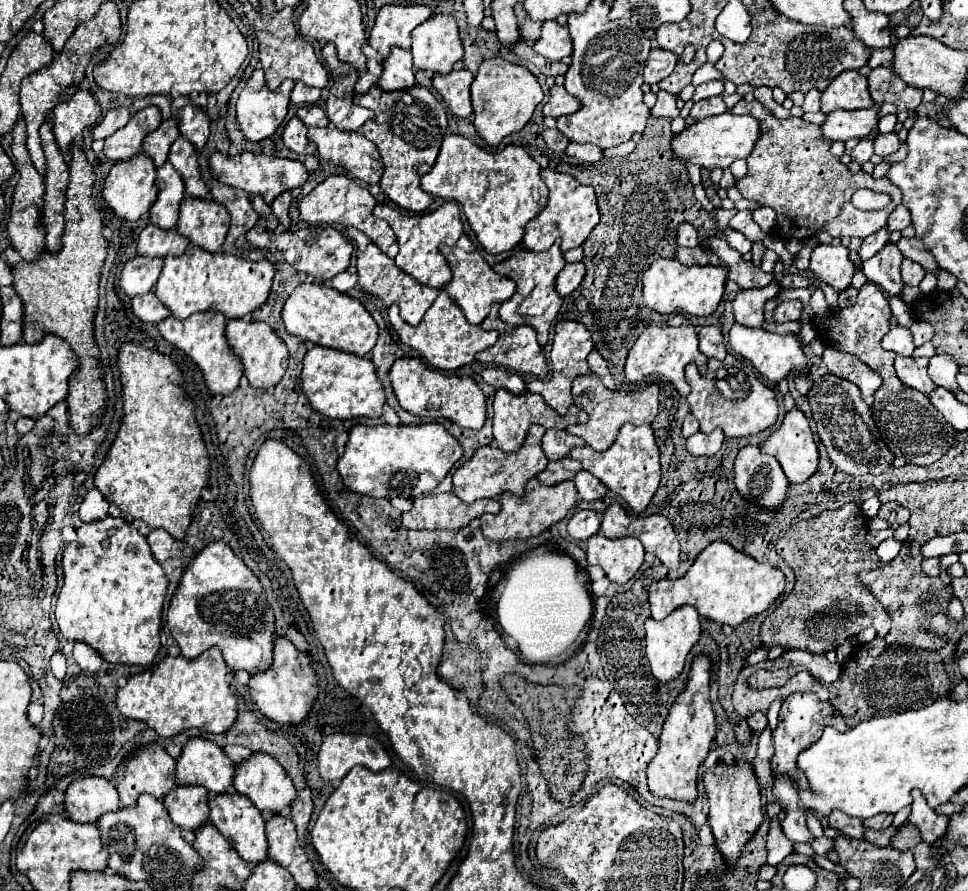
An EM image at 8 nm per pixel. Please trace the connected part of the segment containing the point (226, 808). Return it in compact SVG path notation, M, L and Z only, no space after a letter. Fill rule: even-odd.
M217 794L209 800L209 822L227 838L231 840L231 846L239 852L239 856L253 864L263 858L267 858L267 838L265 838L265 820L259 812L259 808L253 806L253 802L247 796L241 794Z

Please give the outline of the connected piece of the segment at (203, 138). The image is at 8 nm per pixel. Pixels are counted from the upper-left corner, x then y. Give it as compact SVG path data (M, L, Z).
M173 98L171 108L181 136L201 150L209 138L209 116L205 110L195 108L189 98Z

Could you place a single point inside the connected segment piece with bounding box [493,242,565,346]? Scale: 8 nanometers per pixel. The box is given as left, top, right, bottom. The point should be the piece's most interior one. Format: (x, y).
(536, 302)

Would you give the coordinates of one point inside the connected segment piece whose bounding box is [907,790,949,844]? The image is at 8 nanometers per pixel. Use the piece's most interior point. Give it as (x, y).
(932, 826)

